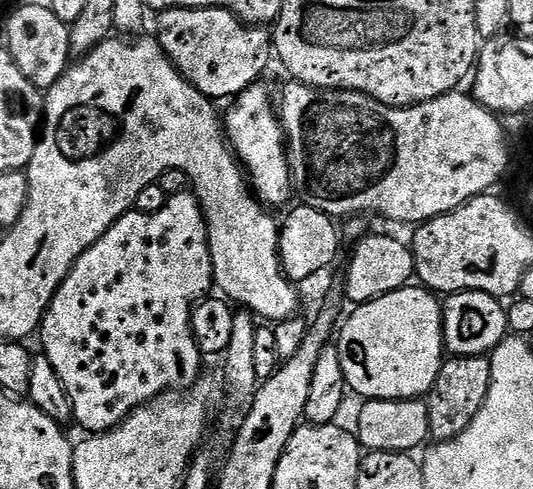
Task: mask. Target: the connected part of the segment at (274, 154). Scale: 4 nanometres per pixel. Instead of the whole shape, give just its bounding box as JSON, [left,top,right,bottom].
[222,82,294,209]

